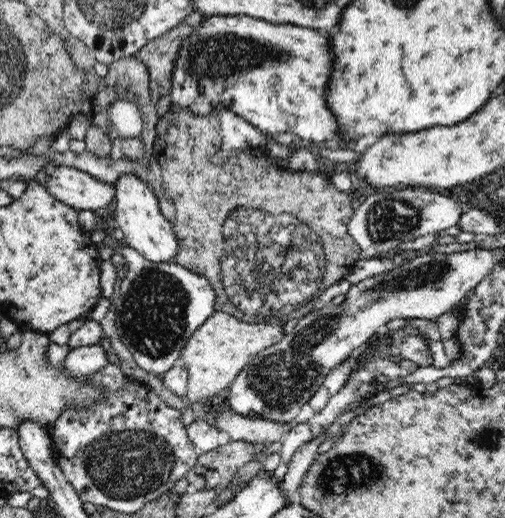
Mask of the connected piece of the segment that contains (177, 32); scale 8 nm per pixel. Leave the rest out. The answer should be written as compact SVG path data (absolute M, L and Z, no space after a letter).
M177 25L158 39L151 40L133 55L148 69L150 102L155 106L159 116L172 108L170 74L174 70L177 50L192 30L190 26Z

